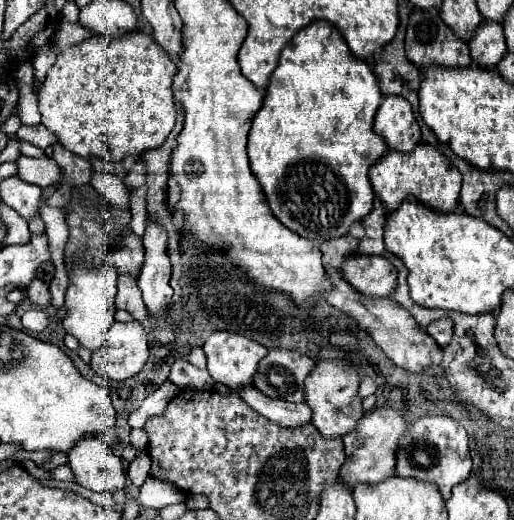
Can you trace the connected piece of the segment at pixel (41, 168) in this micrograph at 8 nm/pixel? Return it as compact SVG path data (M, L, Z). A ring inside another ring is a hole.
M18 156L16 158L18 178L30 184L36 184L40 188L46 188L50 184L60 182L60 168L52 158L30 158L30 156Z

